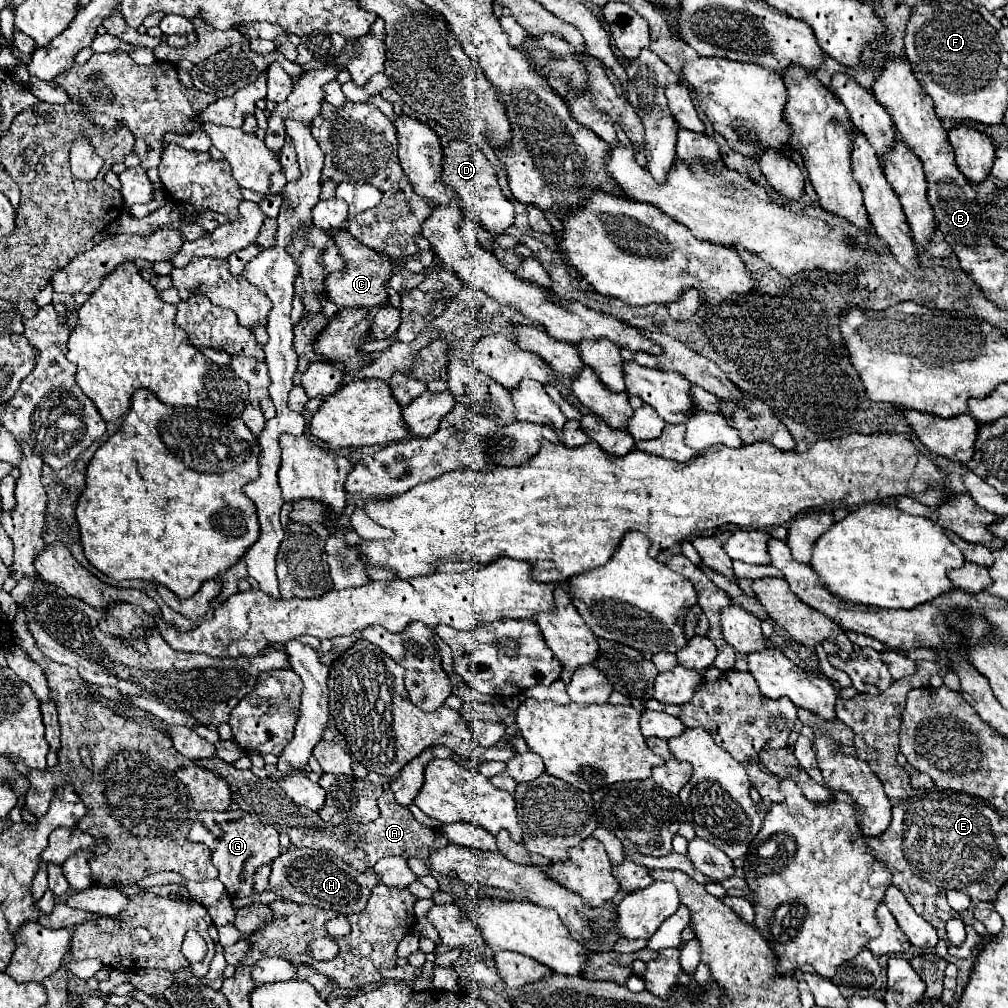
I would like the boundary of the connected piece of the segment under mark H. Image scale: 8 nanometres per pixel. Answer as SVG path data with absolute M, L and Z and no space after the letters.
M289 849L281 853L271 867L269 885L277 897L305 905L317 905L321 909L333 909L341 915L351 915L365 909L371 889L379 883L407 887L417 879L403 857L385 857L377 865L369 867L367 873L357 873L357 869L345 861L333 859L331 855L317 849Z

